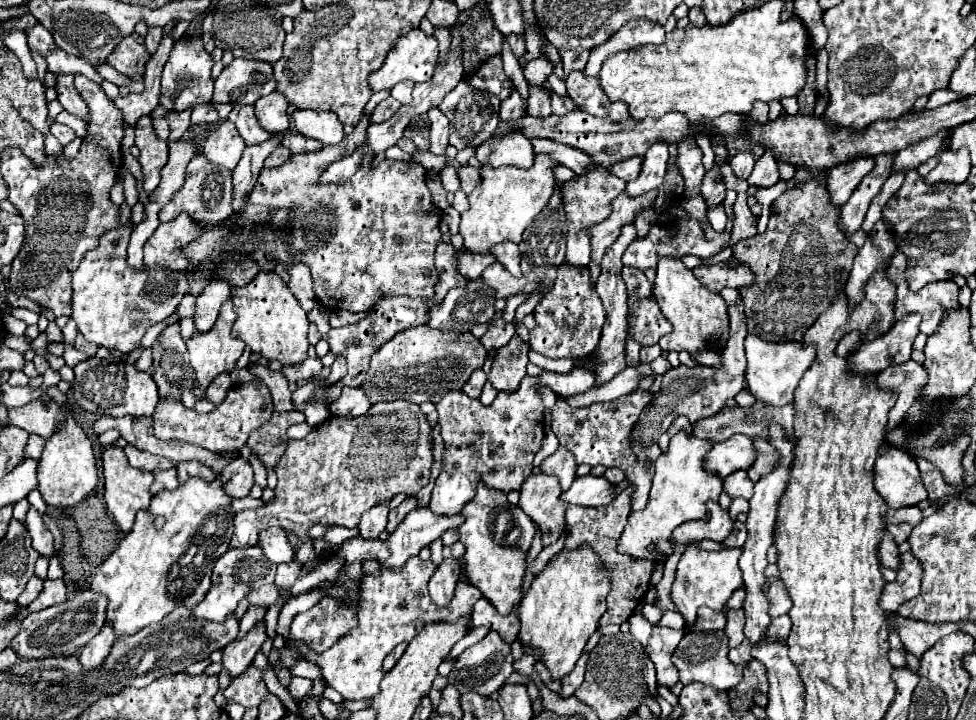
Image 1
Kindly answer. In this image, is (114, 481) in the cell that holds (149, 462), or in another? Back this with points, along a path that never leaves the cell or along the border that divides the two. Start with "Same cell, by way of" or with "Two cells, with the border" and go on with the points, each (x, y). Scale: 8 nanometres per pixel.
Two cells, with the border (124, 448), (129, 464), (133, 468), (145, 469), (149, 472), (152, 472)

